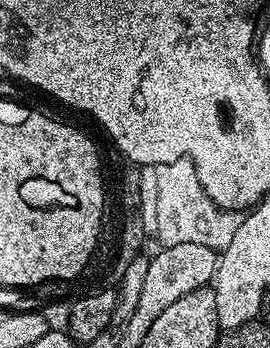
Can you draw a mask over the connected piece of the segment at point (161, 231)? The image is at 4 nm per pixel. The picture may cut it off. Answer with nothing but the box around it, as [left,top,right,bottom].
[153,157,241,252]

